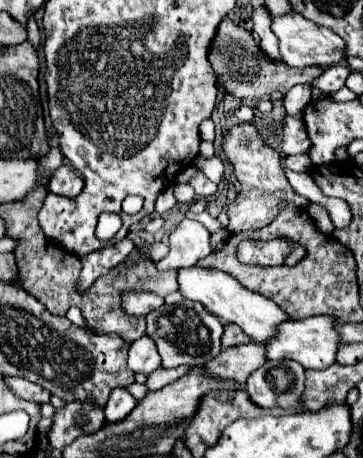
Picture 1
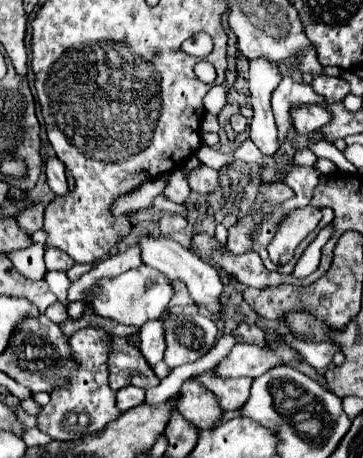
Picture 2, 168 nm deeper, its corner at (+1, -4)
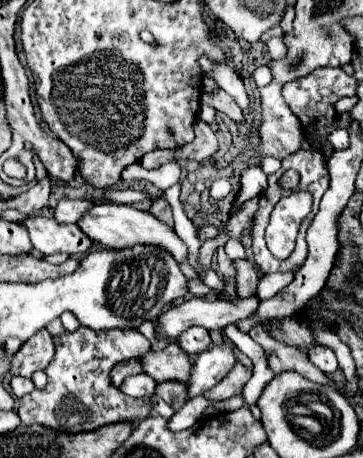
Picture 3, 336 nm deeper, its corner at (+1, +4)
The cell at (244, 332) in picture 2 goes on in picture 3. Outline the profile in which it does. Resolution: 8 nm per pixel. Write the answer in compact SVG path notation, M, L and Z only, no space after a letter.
M261 324L253 326L253 328L249 330L249 336L251 336L257 344L263 346L263 350L267 352L269 368L271 368L275 374L279 374L279 372L283 372L283 370L295 370L295 372L303 374L305 378L309 378L309 380L313 380L313 382L333 386L333 382L331 382L319 368L315 368L315 366L309 362L309 358L307 358L305 352L301 352L299 348L293 348L293 346L281 342L281 340L275 340L275 338L271 336L271 332L269 332L265 326L261 326Z

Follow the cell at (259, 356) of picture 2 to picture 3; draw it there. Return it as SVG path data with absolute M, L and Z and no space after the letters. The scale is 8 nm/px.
M221 342L201 352L199 358L195 360L191 382L187 386L189 398L195 398L203 394L205 390L213 388L217 382L221 382L231 372L231 368L237 364L237 360L239 360L237 354L227 342Z

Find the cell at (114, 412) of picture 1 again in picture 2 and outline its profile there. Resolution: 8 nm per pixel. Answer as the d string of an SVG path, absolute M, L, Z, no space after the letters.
M125 386L117 392L117 408L121 412L129 410L129 408L135 408L139 404L145 402L145 390L143 388L137 388L137 386Z

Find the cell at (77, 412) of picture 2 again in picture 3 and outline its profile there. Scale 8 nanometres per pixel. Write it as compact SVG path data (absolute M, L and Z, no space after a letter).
M81 326L75 332L65 332L61 336L55 336L53 342L55 342L55 358L45 368L45 372L49 376L47 386L43 390L33 390L19 400L17 414L23 424L41 424L41 426L49 426L53 430L75 434L75 432L95 430L99 426L105 426L111 422L121 422L121 420L137 420L139 422L149 416L151 404L147 398L125 396L109 380L109 372L111 372L113 364L127 360L127 358L137 358L137 356L143 356L145 352L149 352L151 342L137 328L113 328L113 330L105 330L105 332L93 332L91 328Z

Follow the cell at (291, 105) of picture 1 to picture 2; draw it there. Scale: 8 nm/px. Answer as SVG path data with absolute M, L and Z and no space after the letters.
M301 106L295 112L291 110L293 126L297 132L313 132L329 122L331 114L325 106Z

